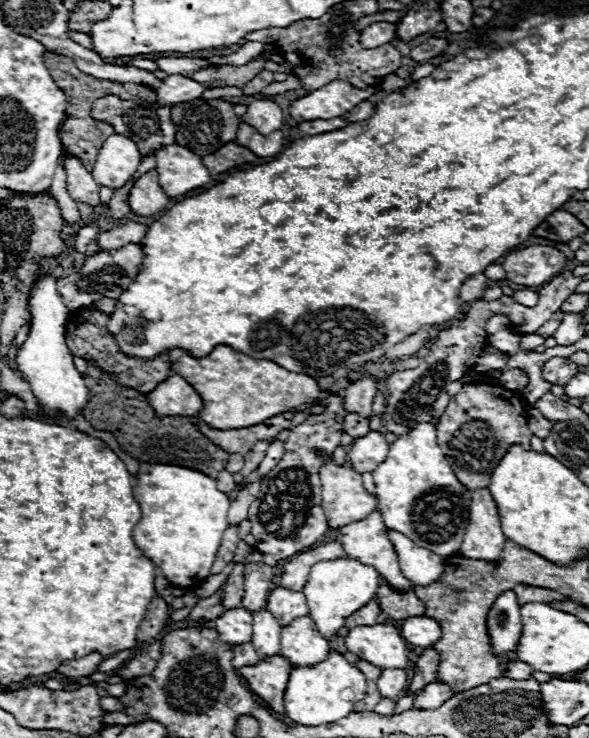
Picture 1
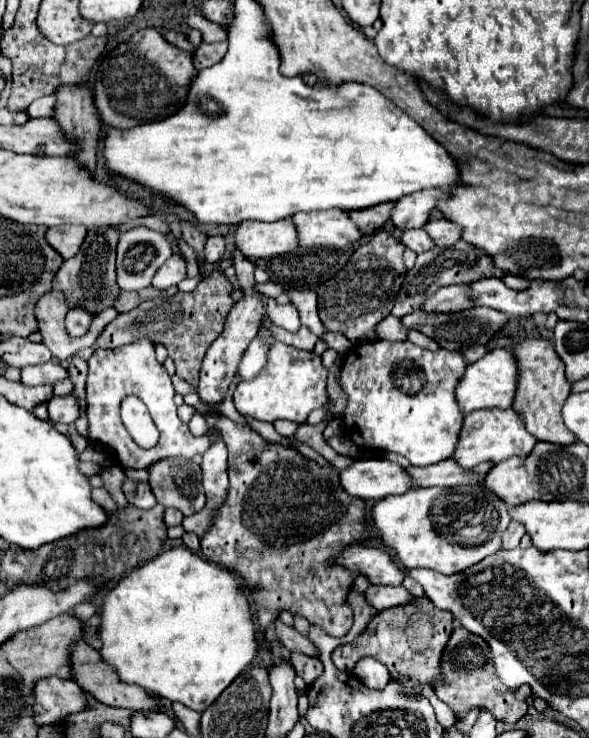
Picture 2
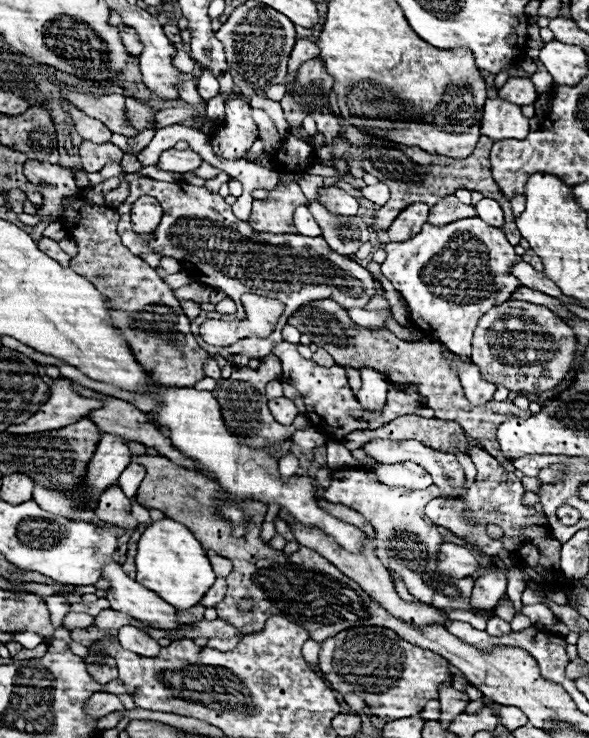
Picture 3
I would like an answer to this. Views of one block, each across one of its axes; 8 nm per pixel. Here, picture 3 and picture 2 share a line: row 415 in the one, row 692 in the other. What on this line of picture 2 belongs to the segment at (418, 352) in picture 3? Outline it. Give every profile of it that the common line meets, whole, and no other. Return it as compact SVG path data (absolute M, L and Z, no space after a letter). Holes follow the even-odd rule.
M462 626L454 628L454 632L452 632L452 636L450 636L446 648L444 648L442 662L444 664L440 666L440 676L432 682L434 684L432 688L436 690L438 698L442 702L446 702L460 720L474 706L488 708L498 720L506 720L506 722L516 722L516 720L520 720L526 714L526 710L528 710L526 698L530 696L530 688L528 686L520 686L518 690L508 690L500 682L500 678L496 676L494 660L492 660L492 654L490 654L490 646L480 636L468 632Z

